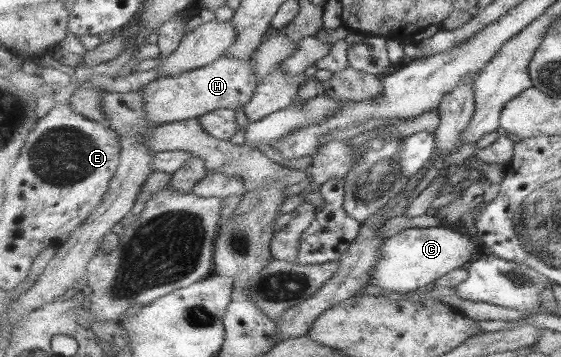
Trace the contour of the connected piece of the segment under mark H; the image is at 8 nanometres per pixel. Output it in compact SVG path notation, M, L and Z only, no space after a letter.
M223 56L219 61L201 69L194 69L171 75L159 77L143 89L146 100L147 113L151 123L165 125L189 119L198 119L203 114L213 112L219 108L238 110L247 107L257 94L259 79L257 79L255 56L249 61L239 61L237 57Z

